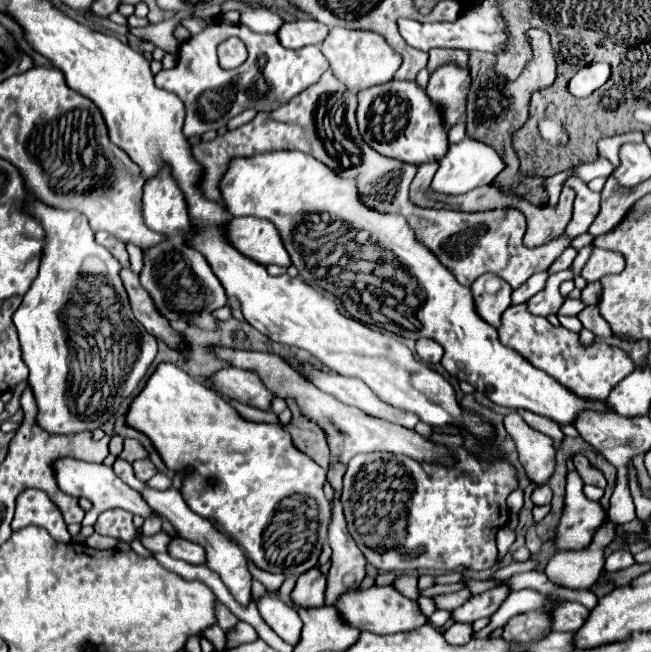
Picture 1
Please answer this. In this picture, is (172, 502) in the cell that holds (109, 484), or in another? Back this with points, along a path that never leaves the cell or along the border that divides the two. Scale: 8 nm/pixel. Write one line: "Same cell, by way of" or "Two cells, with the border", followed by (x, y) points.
Two cells, with the border (113, 467), (115, 474), (125, 484), (140, 492), (140, 495), (143, 495), (147, 504), (153, 510), (159, 512), (160, 515), (163, 515), (176, 530)

